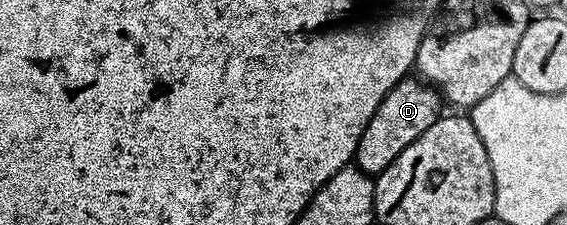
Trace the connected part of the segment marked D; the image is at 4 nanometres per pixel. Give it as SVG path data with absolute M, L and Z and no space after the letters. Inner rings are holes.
M409 76L404 78L390 92L386 92L386 100L378 104L378 112L370 116L370 124L366 124L366 132L362 132L362 140L356 149L355 165L359 166L365 174L375 176L392 163L430 124L434 124L441 118L442 99L433 88L423 80Z

